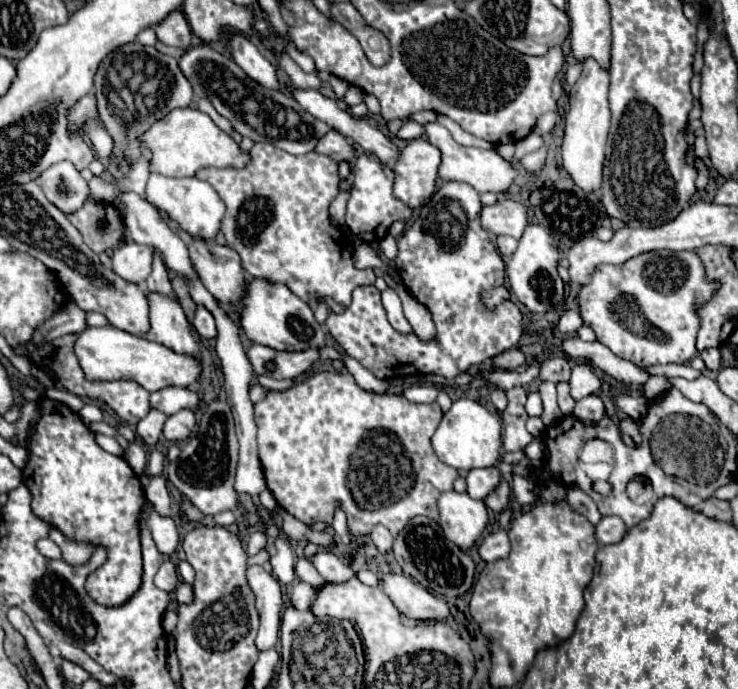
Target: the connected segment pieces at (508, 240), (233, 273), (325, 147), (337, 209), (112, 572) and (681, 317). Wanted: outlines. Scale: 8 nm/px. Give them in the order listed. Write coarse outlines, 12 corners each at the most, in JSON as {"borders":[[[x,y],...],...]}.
{"borders":[[[498,236],[496,246],[502,256],[512,256],[518,240],[512,236]],[[182,232],[192,268],[220,302],[238,304],[248,274],[238,252]],[[340,132],[318,142],[316,152],[336,162],[354,160],[354,146]],[[340,190],[330,204],[330,218],[344,228],[348,190]],[[42,396],[22,482],[32,512],[106,548],[96,604],[142,584],[136,472]],[[694,252],[596,266],[574,302],[638,366],[696,354],[710,298]]]}

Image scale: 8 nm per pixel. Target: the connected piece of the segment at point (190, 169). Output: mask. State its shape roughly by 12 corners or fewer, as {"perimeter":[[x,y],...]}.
{"perimeter":[[198,108],[144,136],[152,172],[244,168],[250,154]]}

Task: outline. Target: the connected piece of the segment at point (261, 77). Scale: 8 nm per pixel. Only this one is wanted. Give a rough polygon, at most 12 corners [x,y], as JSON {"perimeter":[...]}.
{"perimeter":[[242,34],[228,38],[234,62],[264,88],[280,90],[278,74]]}

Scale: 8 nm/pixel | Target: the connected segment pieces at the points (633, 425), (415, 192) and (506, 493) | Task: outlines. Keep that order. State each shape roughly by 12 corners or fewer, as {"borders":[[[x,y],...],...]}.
{"borders":[[[630,416],[620,420],[620,430],[640,444],[638,422]],[[422,136],[394,166],[396,198],[410,208],[434,194],[442,152]],[[502,482],[484,502],[496,514],[510,504],[510,488]]]}

